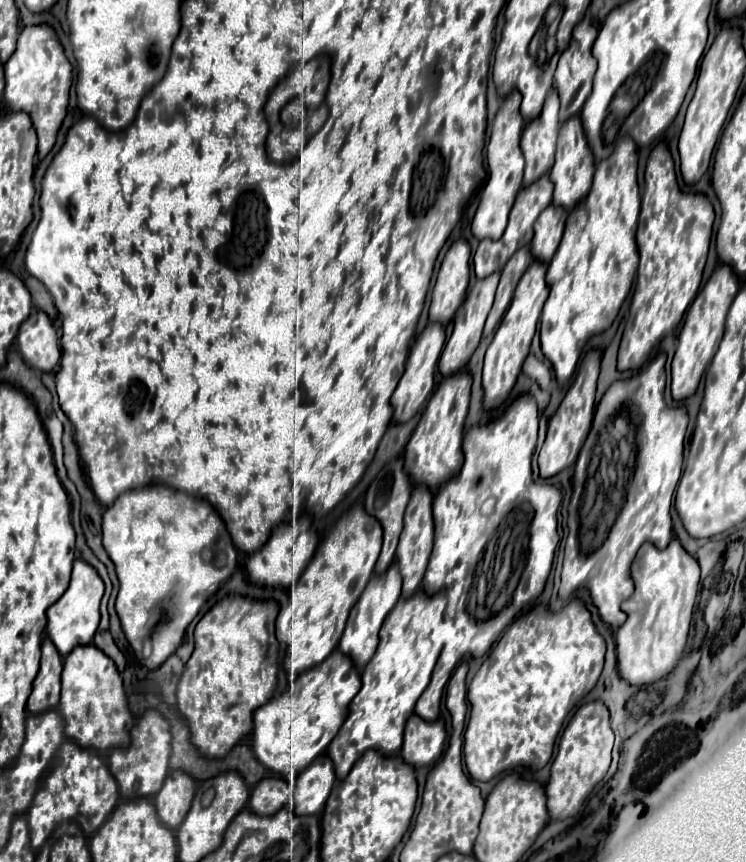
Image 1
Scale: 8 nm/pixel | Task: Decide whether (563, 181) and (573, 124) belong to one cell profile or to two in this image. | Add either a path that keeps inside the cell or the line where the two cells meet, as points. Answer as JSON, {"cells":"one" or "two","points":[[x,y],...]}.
{"cells":"one","points":[[560,178],[572,149]]}

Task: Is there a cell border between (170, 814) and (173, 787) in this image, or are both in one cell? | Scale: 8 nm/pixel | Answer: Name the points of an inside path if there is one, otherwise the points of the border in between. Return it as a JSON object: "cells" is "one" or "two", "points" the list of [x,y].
{"cells":"one","points":[[167,806],[168,795]]}

